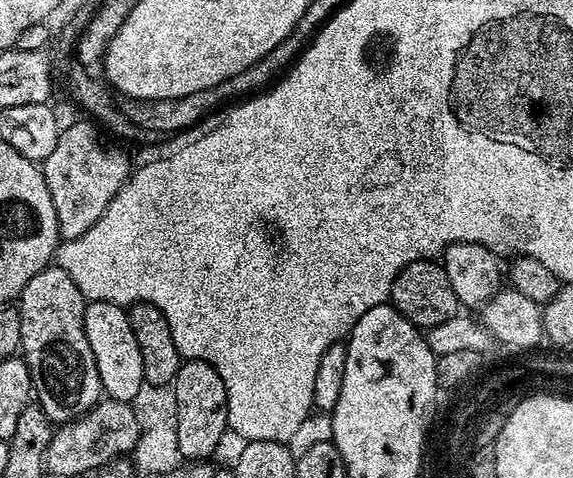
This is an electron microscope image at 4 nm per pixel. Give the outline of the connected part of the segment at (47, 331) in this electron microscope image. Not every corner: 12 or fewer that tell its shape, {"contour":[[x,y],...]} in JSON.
{"contour":[[67,270],[19,297],[19,352],[57,426],[103,396]]}

